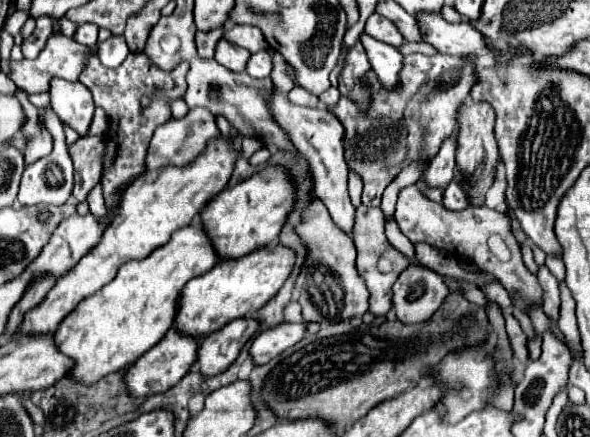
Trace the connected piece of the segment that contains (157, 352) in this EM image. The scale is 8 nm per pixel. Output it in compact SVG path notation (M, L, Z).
M169 330L151 350L147 350L139 360L135 360L135 364L129 368L125 382L129 386L129 392L139 398L139 396L149 396L149 394L157 394L157 392L165 392L171 386L175 386L187 372L189 368L195 364L197 360L197 348L199 348L199 340L187 334L181 334L179 330Z

